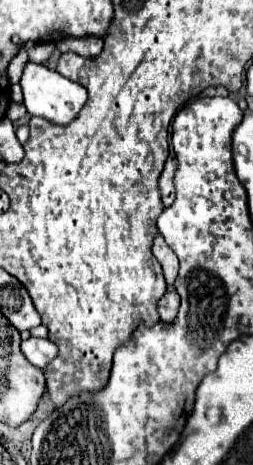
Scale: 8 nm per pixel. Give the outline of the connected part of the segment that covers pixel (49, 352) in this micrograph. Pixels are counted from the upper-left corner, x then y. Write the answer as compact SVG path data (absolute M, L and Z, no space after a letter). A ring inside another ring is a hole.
M31 336L21 342L21 352L33 366L45 368L57 356L57 344L53 344L49 338L33 338Z

